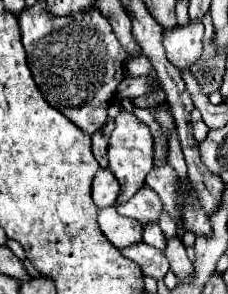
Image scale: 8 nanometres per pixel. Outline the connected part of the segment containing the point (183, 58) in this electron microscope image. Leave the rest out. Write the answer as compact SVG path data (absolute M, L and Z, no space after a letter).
M188 22L186 26L174 26L164 32L166 56L176 68L190 68L202 54L202 34L204 26L200 22Z

